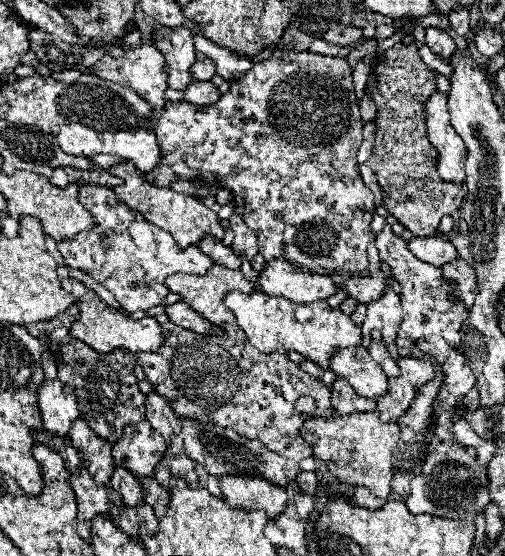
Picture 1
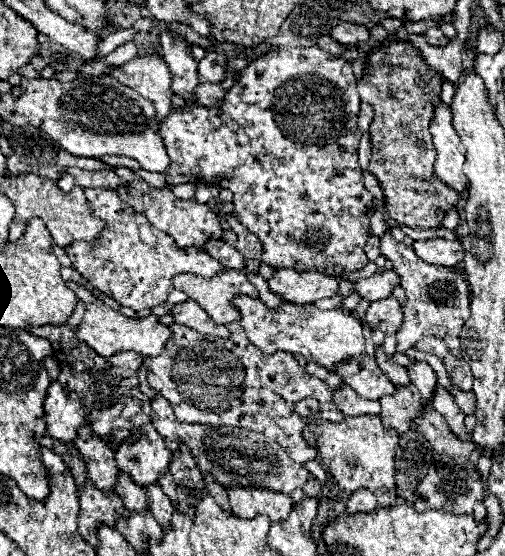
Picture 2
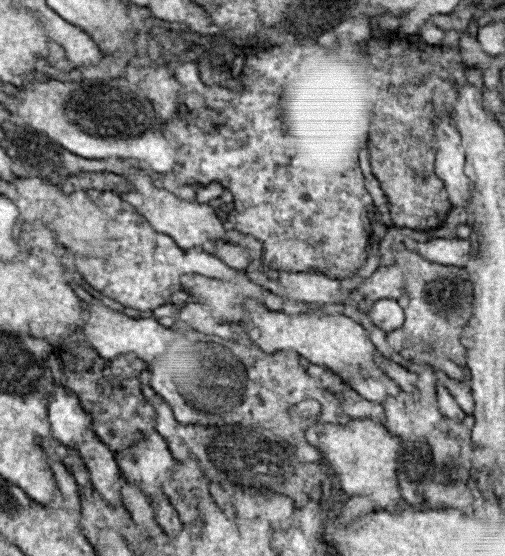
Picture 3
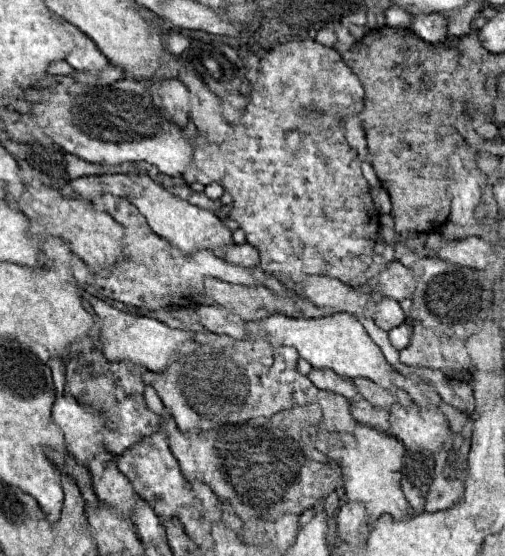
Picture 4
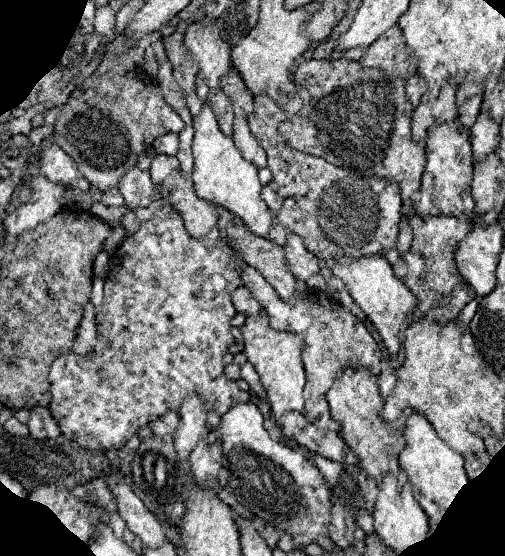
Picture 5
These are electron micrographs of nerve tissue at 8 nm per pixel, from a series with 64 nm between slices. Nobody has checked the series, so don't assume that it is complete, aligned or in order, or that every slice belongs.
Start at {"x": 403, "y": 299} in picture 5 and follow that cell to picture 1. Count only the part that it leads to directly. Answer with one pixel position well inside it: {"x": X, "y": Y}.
{"x": 105, "y": 329}

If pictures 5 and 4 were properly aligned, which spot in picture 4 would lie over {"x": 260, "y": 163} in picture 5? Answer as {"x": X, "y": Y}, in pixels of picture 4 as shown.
{"x": 314, "y": 375}

